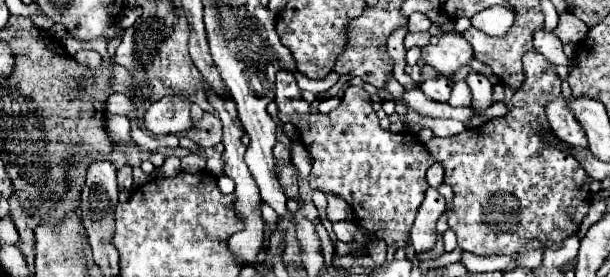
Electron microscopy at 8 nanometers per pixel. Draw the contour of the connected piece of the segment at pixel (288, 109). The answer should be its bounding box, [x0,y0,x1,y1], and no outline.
[276,69,434,249]

